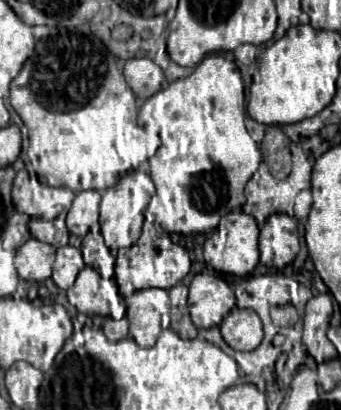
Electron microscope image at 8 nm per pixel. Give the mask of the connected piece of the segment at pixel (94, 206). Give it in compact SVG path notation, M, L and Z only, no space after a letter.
M80 191L68 211L66 225L68 231L76 237L84 237L94 227L98 227L98 207L100 207L100 193L98 191Z

